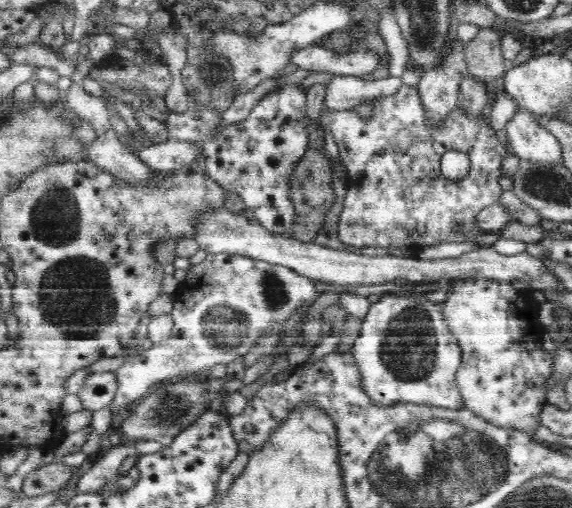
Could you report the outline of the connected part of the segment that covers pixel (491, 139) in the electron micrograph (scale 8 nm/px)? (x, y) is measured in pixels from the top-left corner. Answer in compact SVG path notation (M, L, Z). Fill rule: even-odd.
M403 85L401 89L396 94L391 94L390 96L380 97L375 101L373 105L373 115L369 119L363 119L358 116L356 111L328 111L321 109L321 114L319 117L319 123L330 130L334 141L337 143L338 151L340 155L340 160L347 169L347 194L345 195L345 202L343 203L343 210L339 216L339 232L338 236L342 243L346 245L354 245L354 247L406 247L408 249L421 250L429 245L434 245L435 243L441 241L450 242L472 242L477 239L478 236L484 235L484 232L478 228L476 221L476 215L479 211L482 211L485 207L492 205L492 203L497 203L500 199L502 188L498 184L498 179L504 176L502 173L502 162L504 158L510 153L510 148L505 143L503 136L498 131L494 130L492 127L487 126L486 118L482 117L463 117L463 114L454 107L452 111L448 114L448 117L444 119L444 123L440 127L431 127L427 123L425 118L425 111L420 100L420 94L418 94L417 86L409 87L408 85ZM448 151L459 151L461 154L466 154L468 159L470 159L470 171L466 177L462 179L448 179L441 174L440 162L443 153Z

